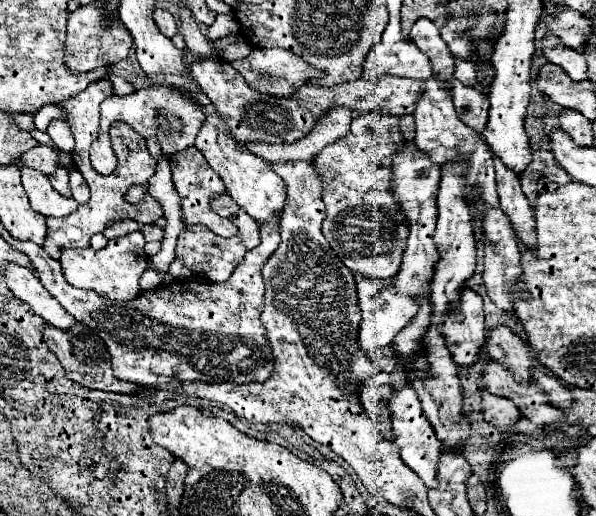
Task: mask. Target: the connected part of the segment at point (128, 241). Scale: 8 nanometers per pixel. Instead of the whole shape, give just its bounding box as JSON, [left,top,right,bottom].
[59,233,147,299]

